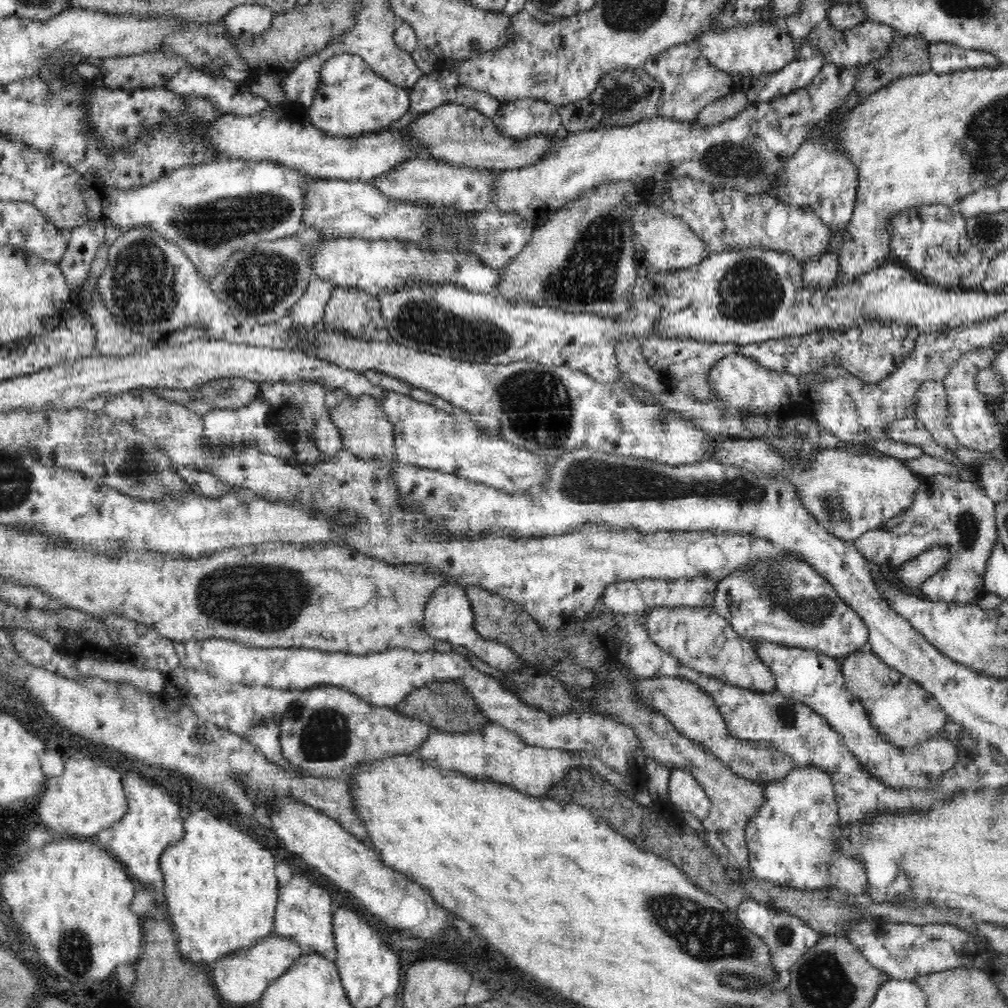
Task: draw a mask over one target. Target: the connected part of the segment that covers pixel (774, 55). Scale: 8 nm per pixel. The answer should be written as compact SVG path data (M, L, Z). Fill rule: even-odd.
M758 22L758 24L748 24L748 26L724 28L724 30L708 30L700 35L697 47L701 55L706 57L714 68L733 78L738 77L738 83L743 77L776 74L794 60L797 49L786 26L780 22Z

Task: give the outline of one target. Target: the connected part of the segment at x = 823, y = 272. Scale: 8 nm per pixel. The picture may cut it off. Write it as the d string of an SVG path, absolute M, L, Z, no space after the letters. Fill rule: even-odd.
M824 253L820 257L808 260L804 265L804 283L812 285L815 290L826 290L833 286L838 278L838 256L834 253Z

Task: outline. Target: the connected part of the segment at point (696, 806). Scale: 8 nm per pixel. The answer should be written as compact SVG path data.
M671 769L668 783L668 802L679 812L689 812L703 821L709 813L711 800L690 771Z

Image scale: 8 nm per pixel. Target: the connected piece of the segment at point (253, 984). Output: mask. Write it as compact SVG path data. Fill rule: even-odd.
M271 933L264 939L250 946L226 954L212 964L211 978L217 995L224 1004L234 1004L234 1006L244 1006L260 1000L260 996L279 977L288 972L290 966L298 960L301 955L301 948L297 942L289 938L282 938Z

